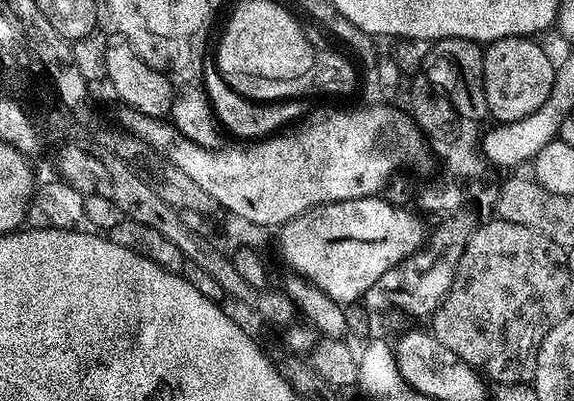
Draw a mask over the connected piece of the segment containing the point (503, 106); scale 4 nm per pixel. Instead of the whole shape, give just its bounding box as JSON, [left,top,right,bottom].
[483,38,557,123]

